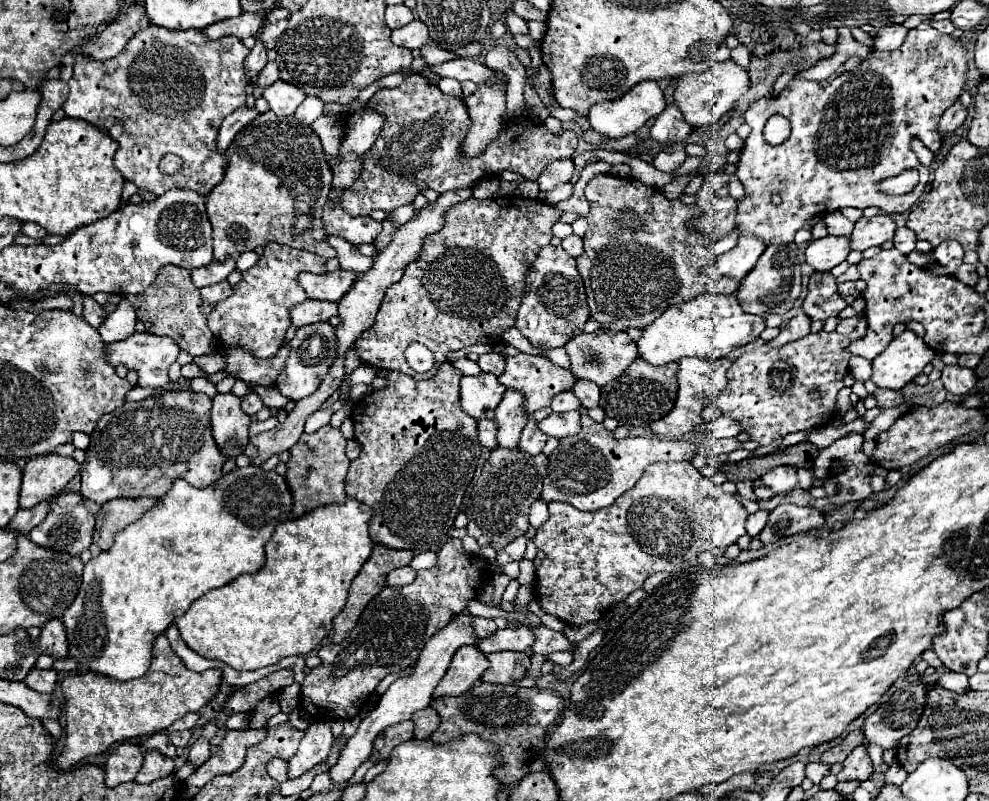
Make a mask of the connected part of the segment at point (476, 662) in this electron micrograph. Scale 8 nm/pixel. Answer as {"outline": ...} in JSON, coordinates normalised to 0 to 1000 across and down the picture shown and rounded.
{"outline":[[[467,806],[447,846],[447,851],[441,856],[437,871],[449,871],[449,869],[465,869],[473,864],[481,851],[485,851],[489,836],[495,831],[491,819],[481,806]]]}

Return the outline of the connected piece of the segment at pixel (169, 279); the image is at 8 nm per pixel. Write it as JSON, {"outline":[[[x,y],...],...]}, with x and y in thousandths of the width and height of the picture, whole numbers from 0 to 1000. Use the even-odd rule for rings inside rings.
{"outline":[[[174,330],[164,332],[154,357],[150,357],[144,367],[129,367],[125,372],[135,382],[138,397],[150,407],[150,414],[158,419],[172,419],[184,437],[194,444],[212,442],[216,437],[216,419],[210,409],[210,392],[214,390],[214,380],[210,380],[194,355],[192,337]]]}

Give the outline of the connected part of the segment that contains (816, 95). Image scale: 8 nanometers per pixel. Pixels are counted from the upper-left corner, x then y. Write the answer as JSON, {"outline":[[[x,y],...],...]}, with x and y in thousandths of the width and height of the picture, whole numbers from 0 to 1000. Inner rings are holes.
{"outline":[[[930,30],[920,37],[914,55],[902,65],[882,62],[863,87],[847,92],[835,110],[819,100],[801,100],[785,122],[768,122],[756,132],[752,147],[760,160],[760,167],[752,175],[748,187],[748,202],[744,207],[744,220],[752,230],[752,247],[744,257],[744,290],[758,290],[775,305],[797,305],[803,300],[803,292],[815,280],[815,275],[827,267],[839,267],[843,262],[861,257],[878,260],[888,257],[896,267],[920,262],[932,245],[940,210],[932,207],[926,192],[920,187],[920,172],[928,170],[932,179],[943,191],[952,182],[952,175],[946,165],[948,147],[959,132],[963,132],[979,105],[979,82],[977,82],[977,60],[969,47],[950,42],[938,30]],[[775,142],[791,142],[801,155],[801,167],[789,182],[779,182],[772,170],[764,172],[766,162],[772,162]],[[926,210],[930,215],[930,230],[910,245],[890,242],[884,230],[892,222],[906,220],[912,212]],[[781,242],[791,242],[791,255],[781,255]]]}

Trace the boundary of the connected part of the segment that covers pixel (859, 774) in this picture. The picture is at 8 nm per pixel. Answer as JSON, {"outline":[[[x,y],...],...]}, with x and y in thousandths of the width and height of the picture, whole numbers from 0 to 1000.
{"outline":[[[870,929],[851,951],[851,961],[847,966],[847,974],[849,976],[853,976],[853,974],[874,976],[880,971],[882,964],[884,964],[884,959],[882,959],[882,951],[878,946],[878,929]]]}

